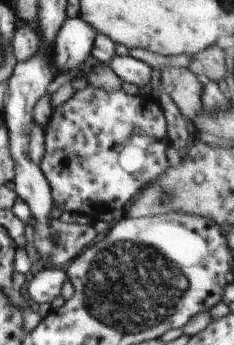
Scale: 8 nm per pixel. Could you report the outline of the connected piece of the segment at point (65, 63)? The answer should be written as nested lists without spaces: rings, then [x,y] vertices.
[[[81,16],[67,17],[63,25],[59,28],[56,40],[51,47],[51,59],[57,65],[58,73],[70,71],[75,66],[83,63],[89,55],[92,55],[96,35],[95,28]]]

